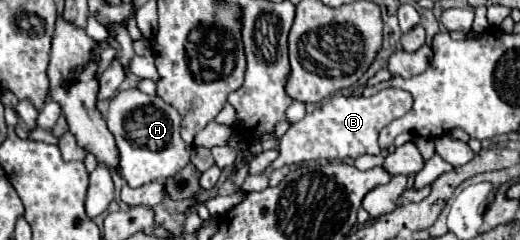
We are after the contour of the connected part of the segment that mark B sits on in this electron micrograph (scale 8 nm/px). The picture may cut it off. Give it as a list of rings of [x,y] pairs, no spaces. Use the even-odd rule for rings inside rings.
[[[399,88],[381,90],[369,98],[365,96],[343,96],[335,94],[321,108],[305,114],[303,120],[291,124],[279,144],[279,158],[269,166],[269,170],[291,166],[307,160],[345,160],[357,158],[363,154],[379,154],[377,136],[383,126],[391,120],[409,112],[413,98],[409,92]]]

